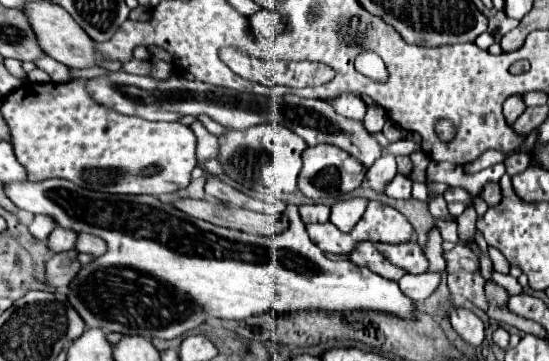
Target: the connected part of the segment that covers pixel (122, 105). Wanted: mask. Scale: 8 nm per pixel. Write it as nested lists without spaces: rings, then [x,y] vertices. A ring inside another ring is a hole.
[[[116,71],[108,77],[94,77],[90,83],[90,95],[98,99],[98,103],[106,103],[124,115],[138,115],[150,121],[178,121],[186,115],[208,115],[216,123],[228,129],[248,129],[262,123],[280,123],[306,139],[308,145],[318,143],[334,143],[342,147],[366,167],[370,167],[380,157],[380,145],[364,131],[360,121],[346,119],[334,111],[334,107],[322,99],[298,99],[298,95],[282,95],[282,97],[264,97],[254,93],[240,93],[226,87],[188,81],[180,75],[172,75],[168,79],[154,79],[144,75],[130,75],[124,71]]]

